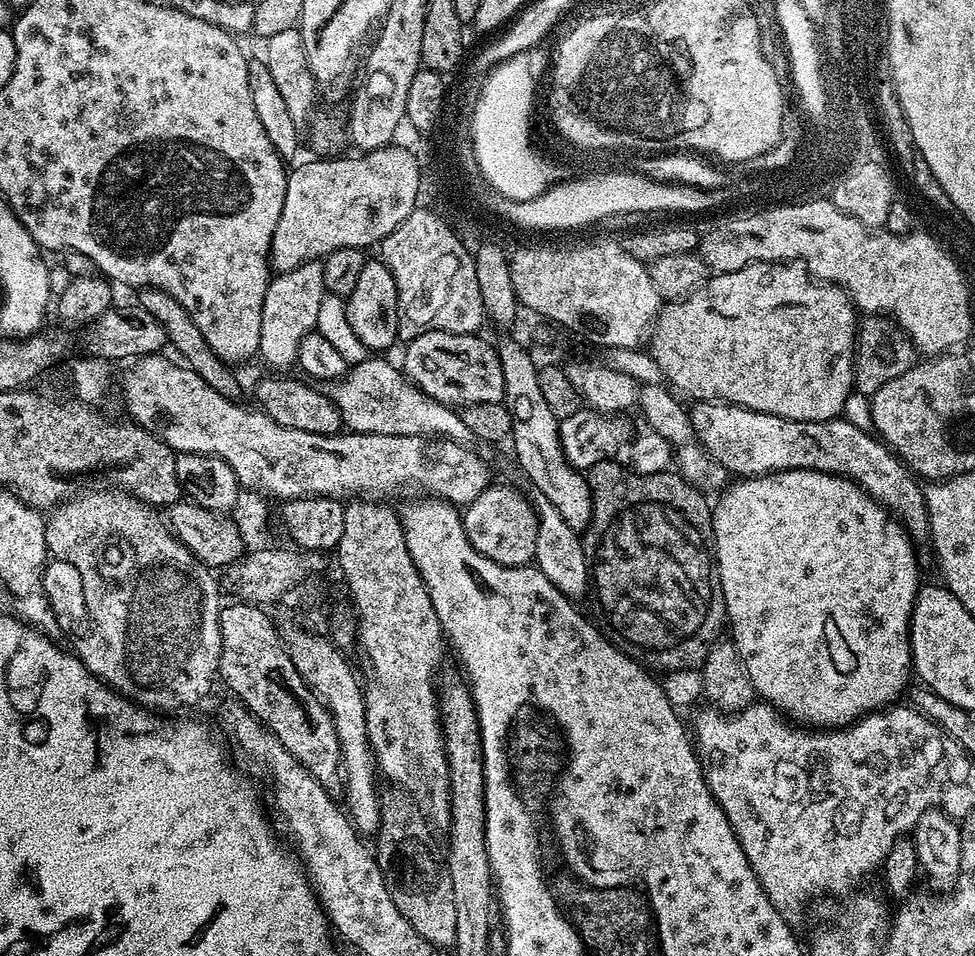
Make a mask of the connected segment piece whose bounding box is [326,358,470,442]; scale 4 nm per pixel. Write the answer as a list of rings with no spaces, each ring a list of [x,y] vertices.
[[[367,358],[353,363],[340,379],[327,385],[326,394],[340,411],[345,429],[395,436],[445,436],[443,439],[448,442],[469,439],[468,427],[462,422],[459,411],[430,398],[397,365],[395,368],[390,361],[380,359],[384,358]]]

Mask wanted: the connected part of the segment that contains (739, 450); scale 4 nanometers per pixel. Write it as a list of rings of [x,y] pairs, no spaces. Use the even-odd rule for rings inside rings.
[[[719,400],[695,401],[691,405],[690,413],[693,432],[700,447],[721,463],[730,474],[747,478],[764,476],[767,472],[801,468],[828,472],[831,476],[843,476],[854,481],[862,491],[870,493],[882,507],[887,508],[903,524],[913,541],[929,539],[928,507],[921,481],[917,479],[912,469],[871,431],[863,432],[858,425],[851,424],[850,421],[844,420],[845,418],[822,422],[798,422],[790,418],[778,418],[778,414],[762,414],[758,410],[750,410],[737,404],[726,404]]]

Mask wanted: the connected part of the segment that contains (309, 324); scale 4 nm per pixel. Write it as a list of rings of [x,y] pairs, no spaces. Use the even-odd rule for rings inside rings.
[[[309,262],[289,272],[273,275],[268,281],[266,298],[262,302],[262,330],[260,331],[259,359],[273,364],[273,369],[284,370],[287,364],[297,363],[296,351],[307,332],[313,331],[318,308],[325,295],[324,265]]]

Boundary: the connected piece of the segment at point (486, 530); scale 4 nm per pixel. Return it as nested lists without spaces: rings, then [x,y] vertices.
[[[496,484],[485,488],[478,498],[474,498],[463,509],[464,529],[478,554],[490,558],[499,564],[505,564],[511,568],[528,566],[536,558],[536,539],[538,538],[538,522],[536,521],[536,510],[531,499],[527,500],[516,488],[508,484]]]

